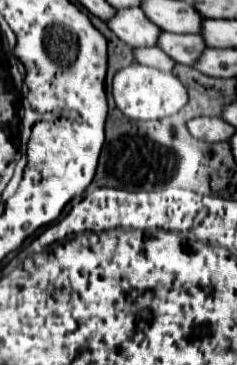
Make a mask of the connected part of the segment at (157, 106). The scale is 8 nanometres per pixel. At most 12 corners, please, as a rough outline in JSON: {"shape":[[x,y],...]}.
{"shape":[[132,63],[114,75],[130,119],[174,115],[188,103],[172,73]]}

